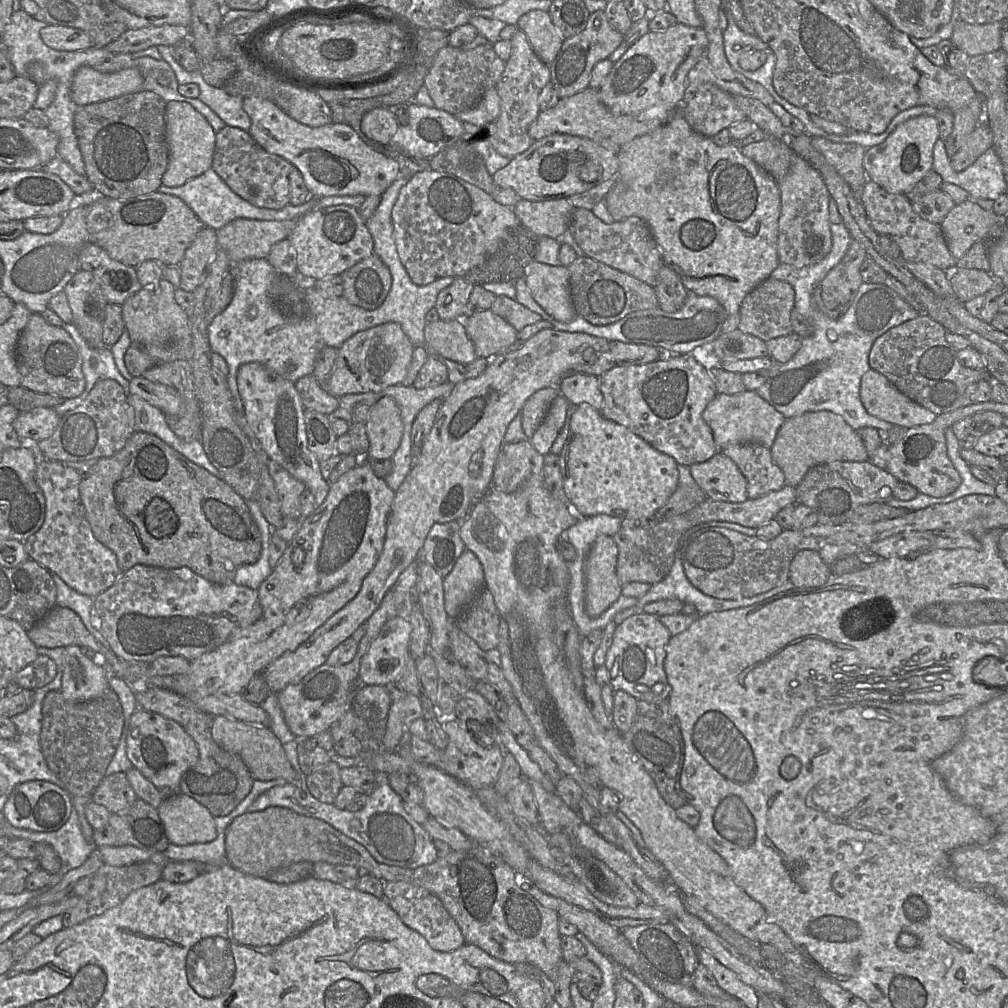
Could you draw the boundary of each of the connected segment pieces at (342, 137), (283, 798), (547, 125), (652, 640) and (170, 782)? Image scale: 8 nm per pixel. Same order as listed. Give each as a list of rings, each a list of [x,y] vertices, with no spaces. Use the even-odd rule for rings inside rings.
[[[257,96],[243,98],[242,107],[251,120],[251,137],[265,151],[283,157],[299,169],[314,198],[381,196],[400,175],[394,158],[374,150],[346,124],[332,122],[310,127],[292,119],[273,101]]]
[[[295,765],[294,770],[296,779],[292,783],[287,782],[265,791],[248,807],[247,812],[262,811],[268,807],[284,807],[303,816],[318,818],[360,843],[377,862],[389,866],[415,869],[438,859],[433,839],[422,825],[406,812],[403,801],[389,785],[389,774],[375,772],[378,787],[368,795],[367,802],[361,810],[350,812],[338,809],[334,804],[318,801],[309,792],[306,775],[300,766]]]
[[[588,87],[570,97],[560,98],[553,108],[540,110],[537,118],[530,125],[528,133],[534,141],[557,133],[580,136],[591,139],[617,154],[627,142],[657,130],[668,121],[669,119],[658,118],[640,121],[631,115],[613,112],[601,101],[599,90]]]
[[[635,614],[617,625],[605,661],[609,685],[613,691],[623,690],[635,699],[649,703],[667,700],[672,688],[664,670],[664,661],[666,646],[671,637],[668,628],[657,616],[651,614]],[[637,685],[645,685],[648,691],[638,692]]]
[[[137,708],[131,715],[126,746],[127,757],[158,790],[178,790],[182,776],[199,759],[195,741],[177,722],[161,714]]]

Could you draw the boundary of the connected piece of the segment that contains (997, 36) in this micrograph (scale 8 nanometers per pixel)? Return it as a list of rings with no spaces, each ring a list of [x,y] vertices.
[[[959,20],[950,38],[952,44],[970,57],[1001,49],[1003,22],[969,24]]]

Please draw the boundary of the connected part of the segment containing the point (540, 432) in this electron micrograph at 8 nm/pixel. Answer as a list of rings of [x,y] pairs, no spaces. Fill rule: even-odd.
[[[559,393],[530,438],[531,444],[538,453],[546,455],[551,452],[551,447],[564,426],[568,407],[568,400]]]

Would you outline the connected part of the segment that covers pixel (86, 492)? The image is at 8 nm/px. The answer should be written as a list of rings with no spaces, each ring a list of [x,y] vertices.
[[[135,431],[121,450],[96,460],[82,473],[79,491],[95,538],[115,553],[121,572],[136,564],[188,567],[211,583],[230,584],[241,566],[254,564],[261,555],[261,533],[246,499],[223,479],[193,463],[156,435]]]

